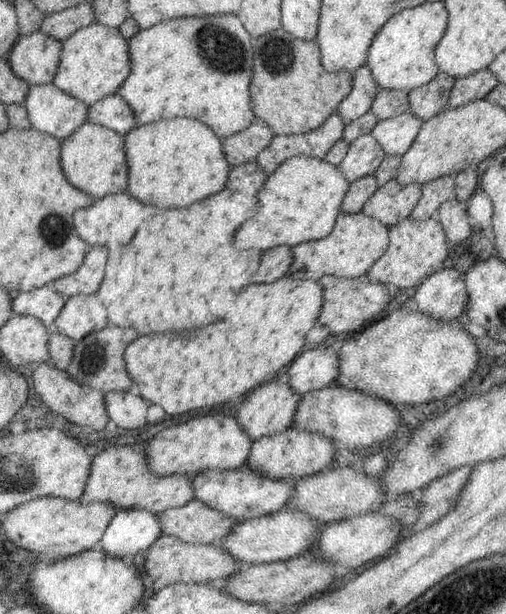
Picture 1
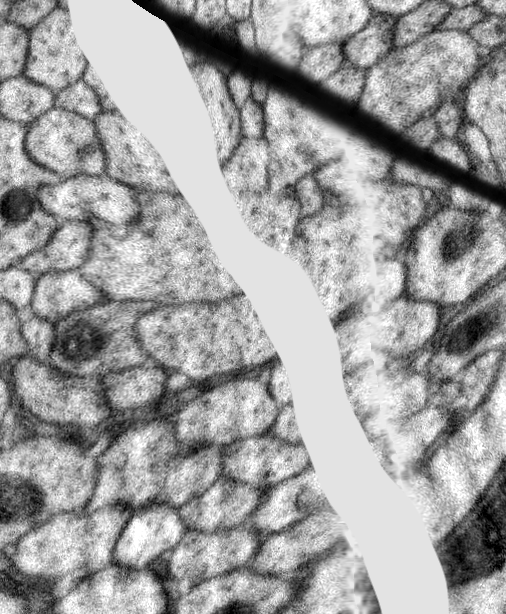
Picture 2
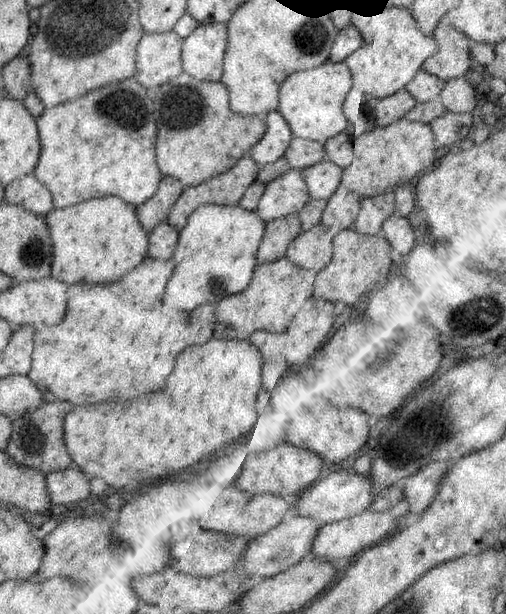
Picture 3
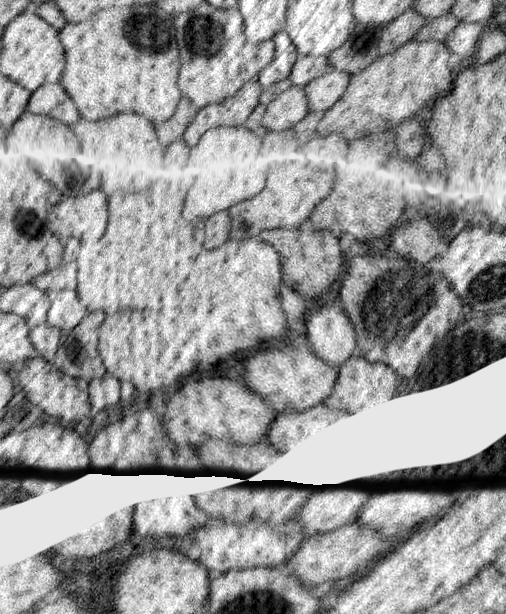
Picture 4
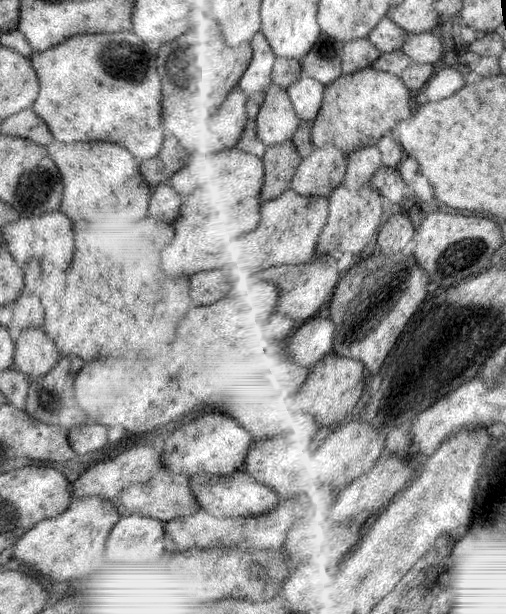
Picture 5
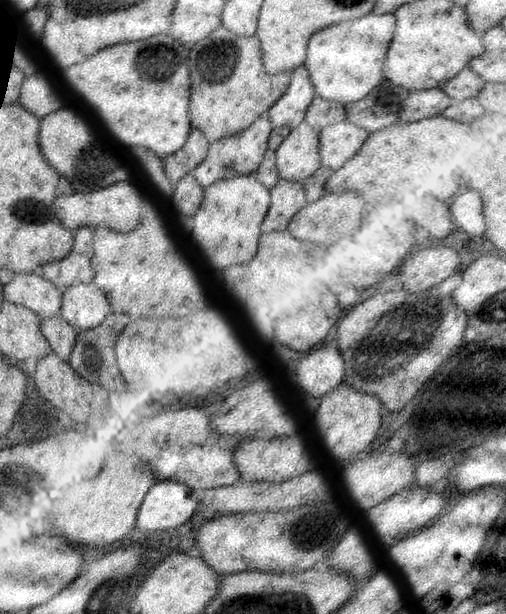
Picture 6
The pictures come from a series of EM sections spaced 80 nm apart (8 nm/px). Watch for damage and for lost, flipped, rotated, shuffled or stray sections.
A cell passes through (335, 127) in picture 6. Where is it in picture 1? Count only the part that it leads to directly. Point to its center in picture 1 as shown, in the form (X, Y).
(397, 135)

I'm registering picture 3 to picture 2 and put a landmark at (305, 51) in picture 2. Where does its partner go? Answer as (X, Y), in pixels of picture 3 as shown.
(295, 140)

